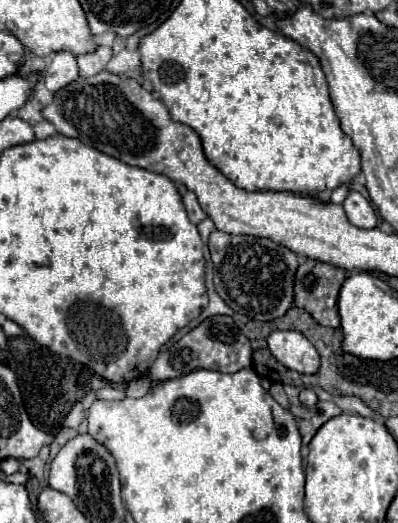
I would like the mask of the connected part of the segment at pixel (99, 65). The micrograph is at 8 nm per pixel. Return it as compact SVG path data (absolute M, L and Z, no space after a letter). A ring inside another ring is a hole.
M96 46L94 52L78 56L80 76L88 78L88 76L94 76L94 74L102 72L110 58L112 58L112 48L108 48L108 46Z

